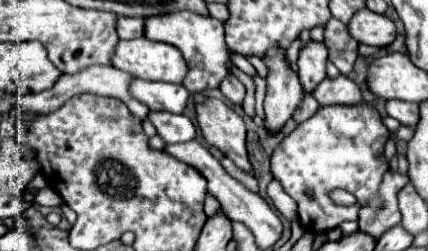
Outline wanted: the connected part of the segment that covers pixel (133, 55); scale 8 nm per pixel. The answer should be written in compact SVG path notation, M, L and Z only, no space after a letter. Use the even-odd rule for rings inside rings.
M145 37L119 41L113 55L113 65L133 77L165 83L183 83L189 71L181 51L169 43L151 41Z

